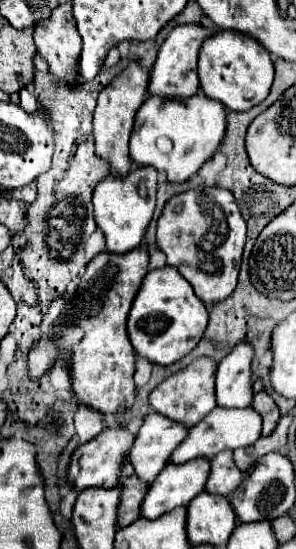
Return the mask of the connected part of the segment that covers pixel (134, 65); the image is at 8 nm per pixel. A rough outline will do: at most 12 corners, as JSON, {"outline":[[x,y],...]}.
{"outline":[[132,60],[98,96],[96,154],[130,170],[128,140],[150,74]]}

